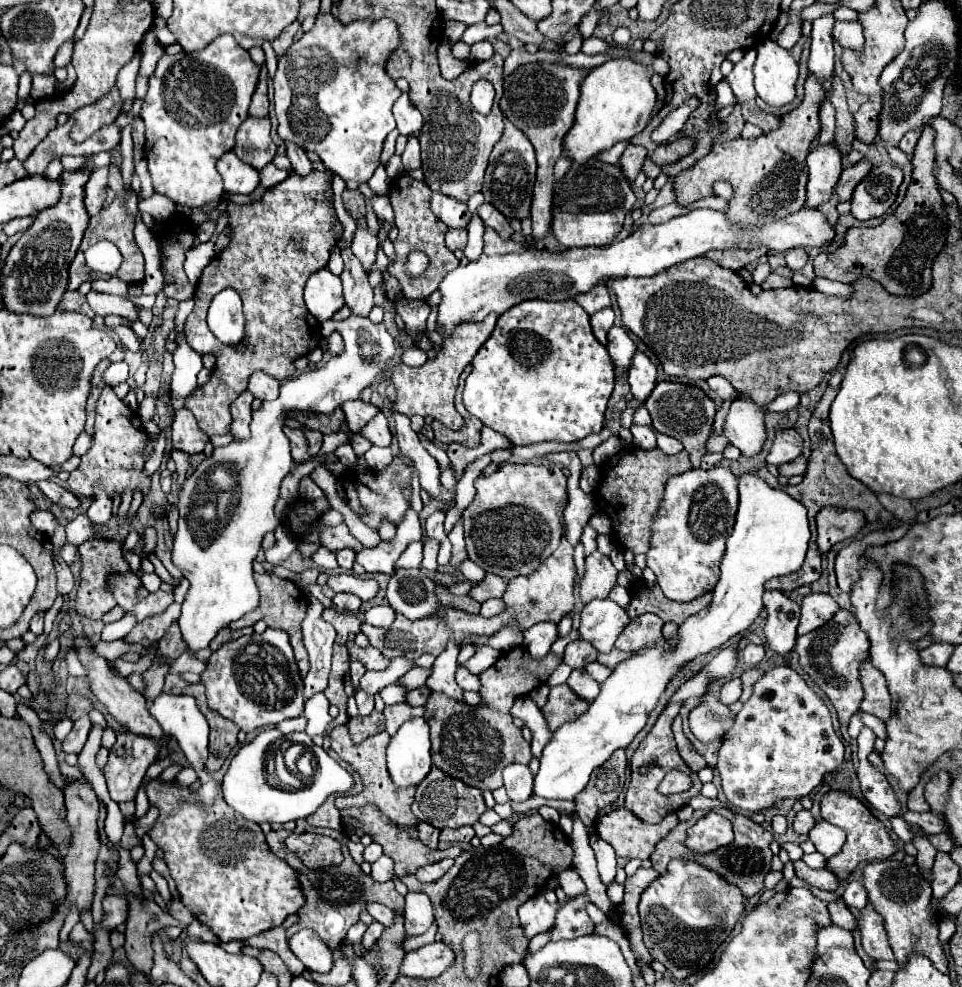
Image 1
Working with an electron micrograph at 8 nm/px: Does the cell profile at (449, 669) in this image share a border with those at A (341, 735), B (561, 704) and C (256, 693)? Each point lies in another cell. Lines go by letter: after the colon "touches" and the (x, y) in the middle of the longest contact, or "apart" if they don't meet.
A: apart
B: apart
C: apart

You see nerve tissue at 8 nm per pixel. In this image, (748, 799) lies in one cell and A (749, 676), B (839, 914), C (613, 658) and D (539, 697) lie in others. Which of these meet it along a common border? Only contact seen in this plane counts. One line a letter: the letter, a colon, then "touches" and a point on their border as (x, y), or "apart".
A: touches (754, 686)
B: apart
C: apart
D: apart

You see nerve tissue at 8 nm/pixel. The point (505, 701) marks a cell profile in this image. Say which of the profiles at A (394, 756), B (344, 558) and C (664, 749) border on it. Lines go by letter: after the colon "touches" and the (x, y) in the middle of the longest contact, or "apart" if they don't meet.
A: touches (429, 739)
B: apart
C: apart

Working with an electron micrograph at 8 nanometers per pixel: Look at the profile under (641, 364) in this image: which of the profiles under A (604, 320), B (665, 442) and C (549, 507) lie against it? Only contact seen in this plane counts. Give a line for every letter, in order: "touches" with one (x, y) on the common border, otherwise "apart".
A: apart
B: apart
C: apart

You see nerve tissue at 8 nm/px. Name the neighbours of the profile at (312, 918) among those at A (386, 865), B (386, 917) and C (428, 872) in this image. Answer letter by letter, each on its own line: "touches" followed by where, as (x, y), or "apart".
A: touches (379, 881)
B: touches (381, 904)
C: apart

